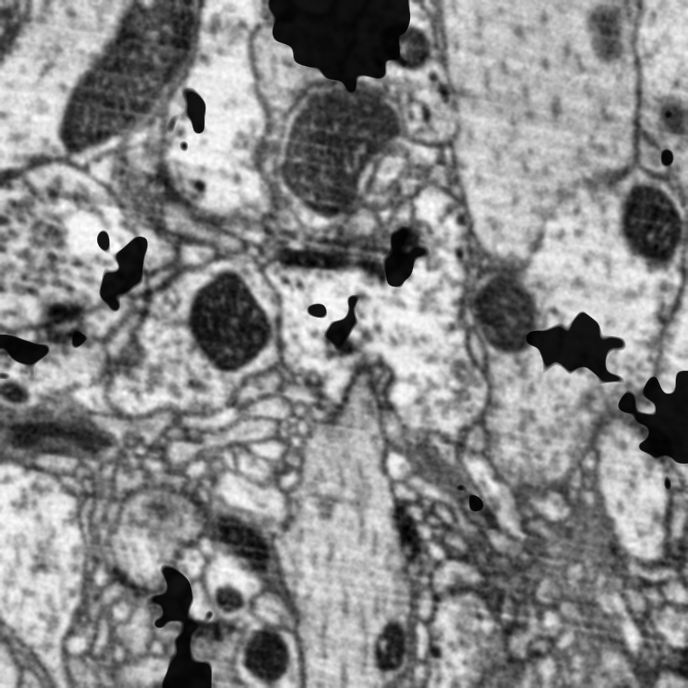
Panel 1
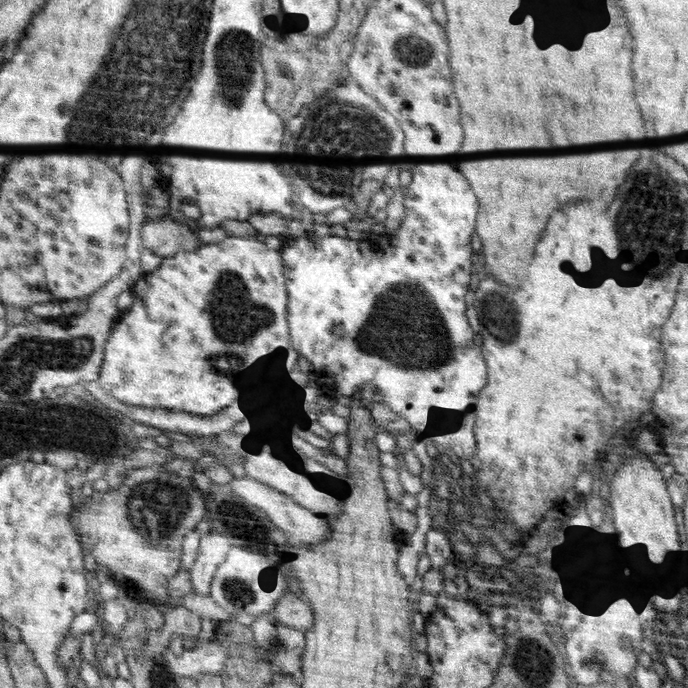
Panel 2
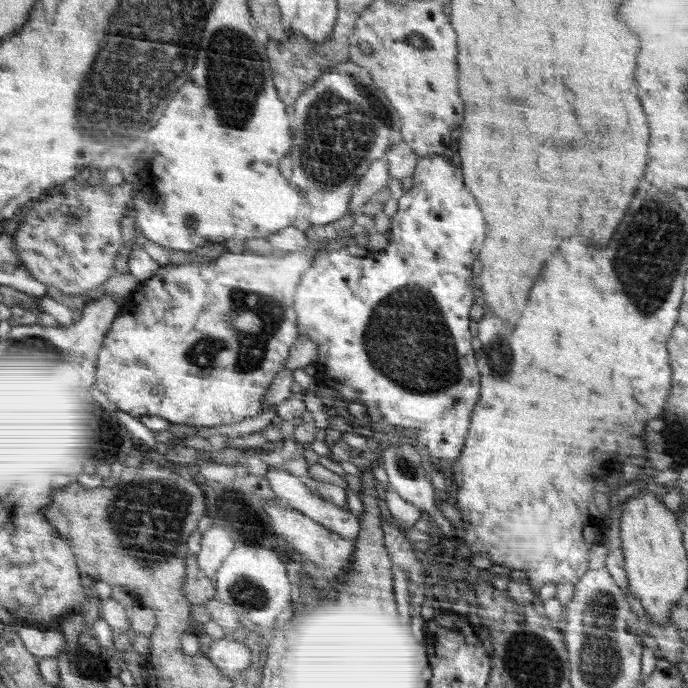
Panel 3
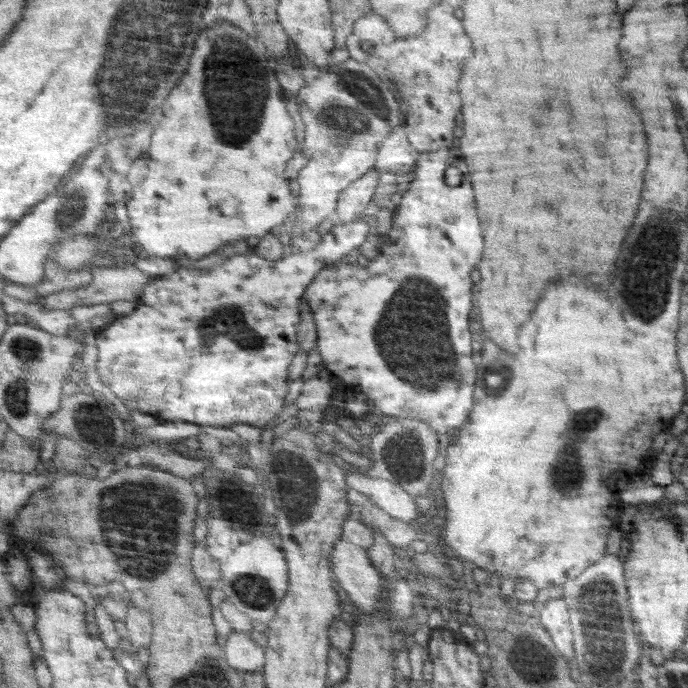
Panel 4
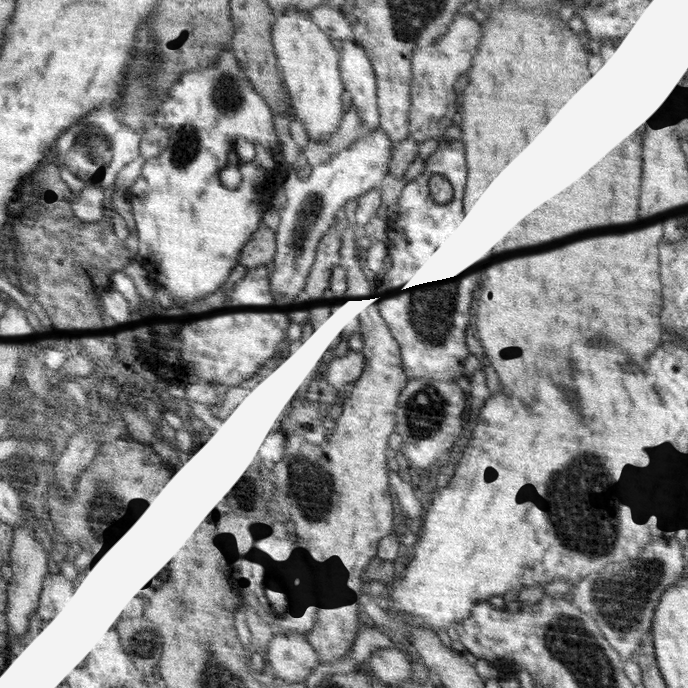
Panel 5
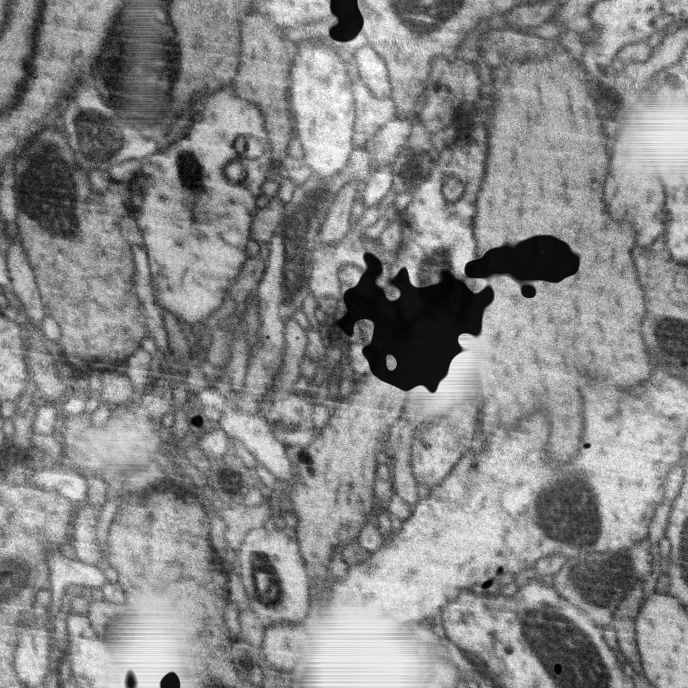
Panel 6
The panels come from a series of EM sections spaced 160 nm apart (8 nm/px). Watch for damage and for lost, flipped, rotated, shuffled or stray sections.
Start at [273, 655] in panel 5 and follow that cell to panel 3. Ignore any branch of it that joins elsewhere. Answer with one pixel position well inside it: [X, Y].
[230, 656]

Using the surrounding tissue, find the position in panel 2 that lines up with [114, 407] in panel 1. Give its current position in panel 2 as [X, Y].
[114, 400]

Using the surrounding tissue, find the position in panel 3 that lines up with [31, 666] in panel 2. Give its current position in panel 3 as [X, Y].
[31, 669]

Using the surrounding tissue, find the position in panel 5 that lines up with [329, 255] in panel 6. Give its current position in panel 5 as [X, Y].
[328, 265]

